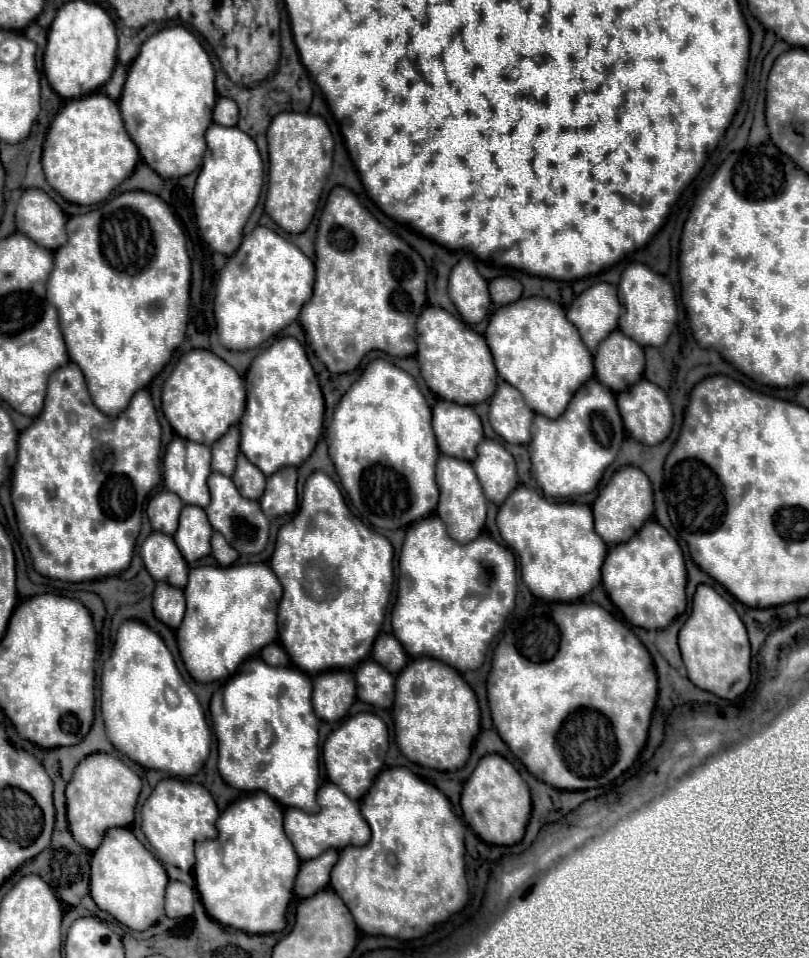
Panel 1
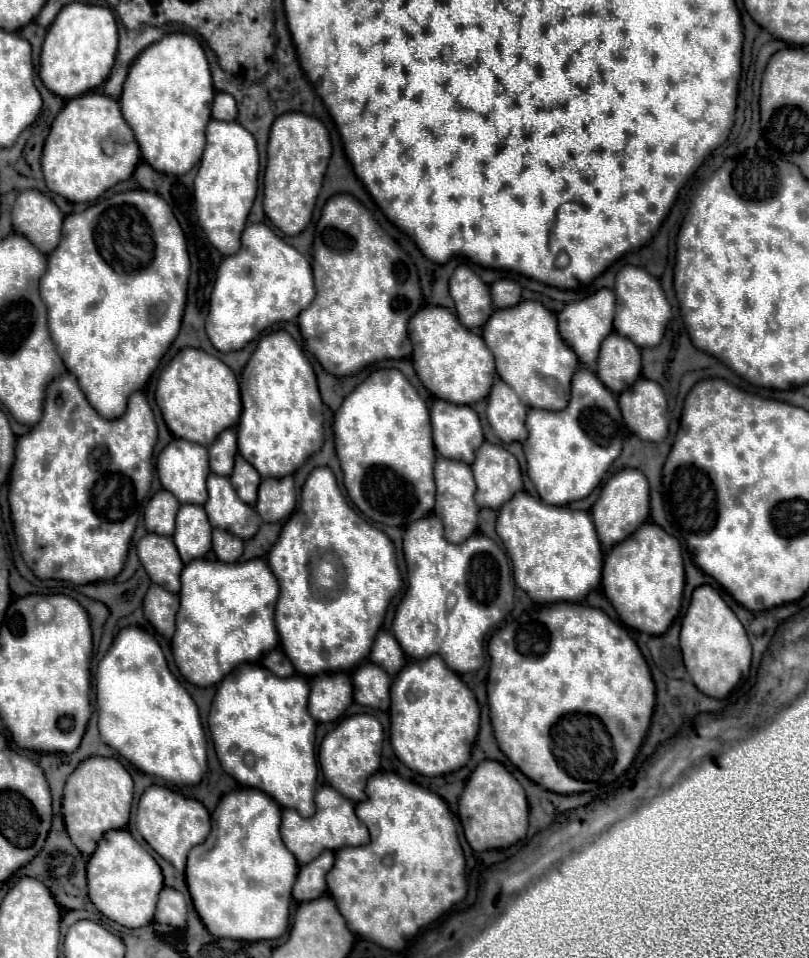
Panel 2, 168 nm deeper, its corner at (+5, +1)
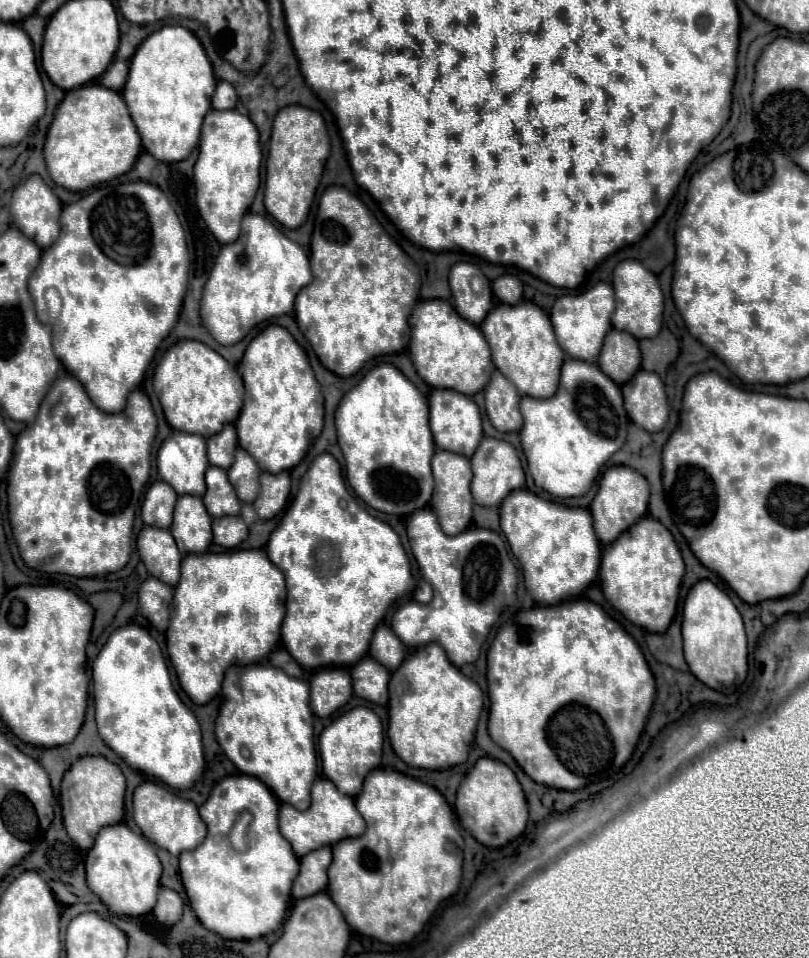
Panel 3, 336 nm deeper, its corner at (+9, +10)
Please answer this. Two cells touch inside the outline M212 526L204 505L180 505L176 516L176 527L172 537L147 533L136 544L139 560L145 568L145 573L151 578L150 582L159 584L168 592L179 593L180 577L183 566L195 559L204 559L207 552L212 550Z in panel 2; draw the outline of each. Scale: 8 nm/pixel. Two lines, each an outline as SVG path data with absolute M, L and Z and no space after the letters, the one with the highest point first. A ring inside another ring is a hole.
M180 505L172 540L184 565L195 559L204 559L212 550L211 532L204 505Z
M147 533L136 544L139 560L150 582L159 584L168 592L179 593L180 577L184 563L170 536Z

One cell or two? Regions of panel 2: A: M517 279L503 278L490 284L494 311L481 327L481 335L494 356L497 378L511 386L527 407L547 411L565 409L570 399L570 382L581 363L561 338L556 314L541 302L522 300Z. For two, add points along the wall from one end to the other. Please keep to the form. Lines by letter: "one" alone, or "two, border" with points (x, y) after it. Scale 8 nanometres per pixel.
A: two, border (522, 300), (507, 308), (494, 309)

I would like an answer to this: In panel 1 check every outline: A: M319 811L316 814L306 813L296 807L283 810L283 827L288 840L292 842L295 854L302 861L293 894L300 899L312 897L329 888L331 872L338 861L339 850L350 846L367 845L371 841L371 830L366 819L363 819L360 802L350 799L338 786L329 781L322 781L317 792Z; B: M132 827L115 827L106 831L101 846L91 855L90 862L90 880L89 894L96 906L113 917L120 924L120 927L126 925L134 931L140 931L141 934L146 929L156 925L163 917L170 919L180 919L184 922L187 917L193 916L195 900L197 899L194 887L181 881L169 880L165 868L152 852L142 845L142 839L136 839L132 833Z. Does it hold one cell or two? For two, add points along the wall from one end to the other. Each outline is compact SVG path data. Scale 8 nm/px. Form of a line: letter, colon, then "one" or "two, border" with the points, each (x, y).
A: two, border (338, 850), (333, 848), (326, 849), (308, 862)
B: two, border (169, 880), (164, 891), (164, 902), (162, 904), (164, 916)

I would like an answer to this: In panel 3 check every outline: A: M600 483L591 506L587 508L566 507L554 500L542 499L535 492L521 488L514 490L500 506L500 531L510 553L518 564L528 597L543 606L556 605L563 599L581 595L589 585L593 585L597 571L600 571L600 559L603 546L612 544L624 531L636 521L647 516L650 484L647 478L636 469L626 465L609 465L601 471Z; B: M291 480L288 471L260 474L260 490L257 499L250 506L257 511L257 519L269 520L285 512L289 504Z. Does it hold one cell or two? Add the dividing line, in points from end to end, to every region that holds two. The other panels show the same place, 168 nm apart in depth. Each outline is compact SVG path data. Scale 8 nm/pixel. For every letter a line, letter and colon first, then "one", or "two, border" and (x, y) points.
A: two, border (589, 509), (594, 533), (597, 540), (603, 545)
B: one

